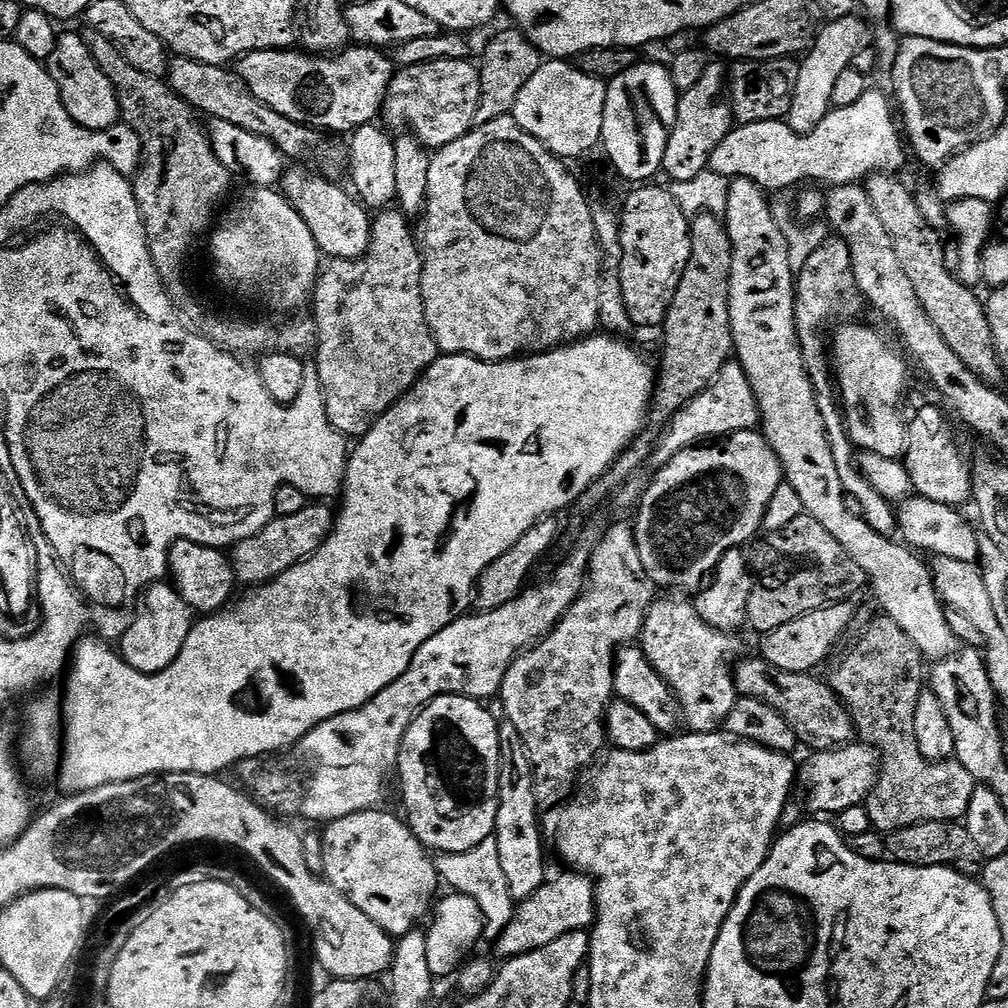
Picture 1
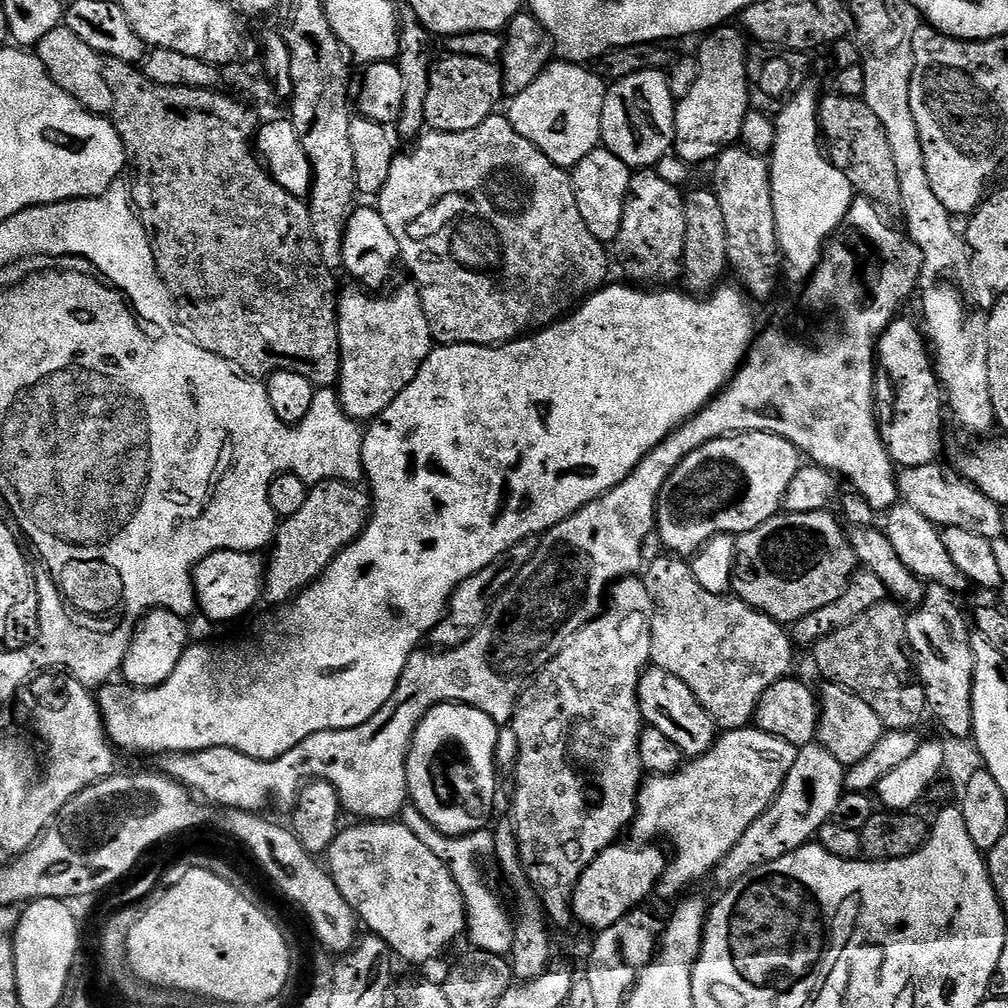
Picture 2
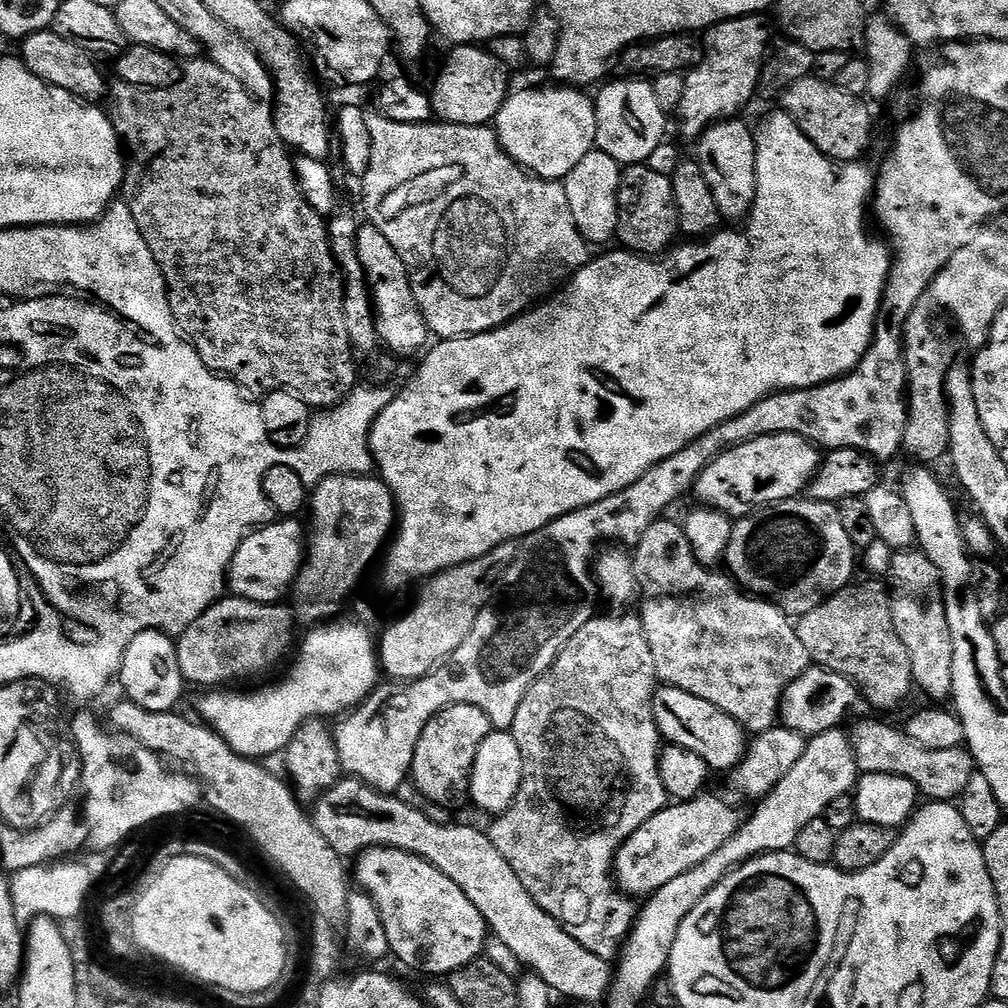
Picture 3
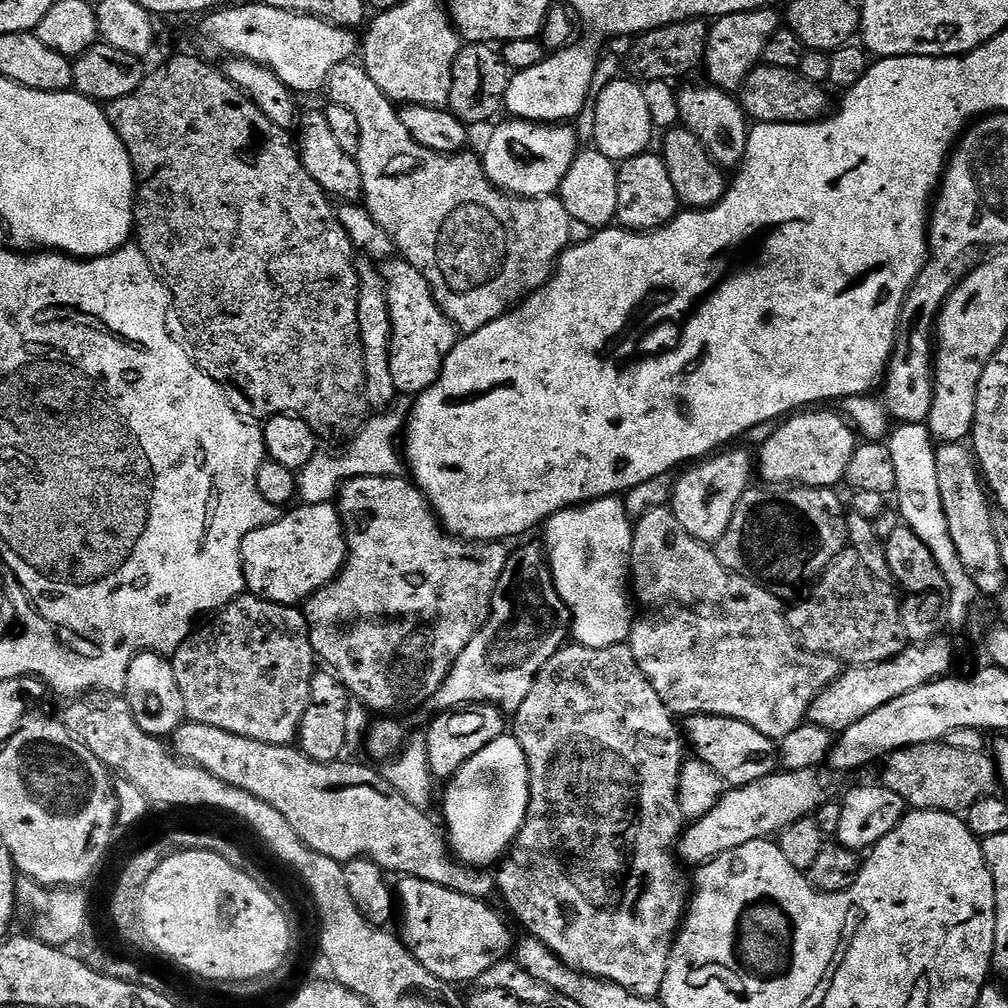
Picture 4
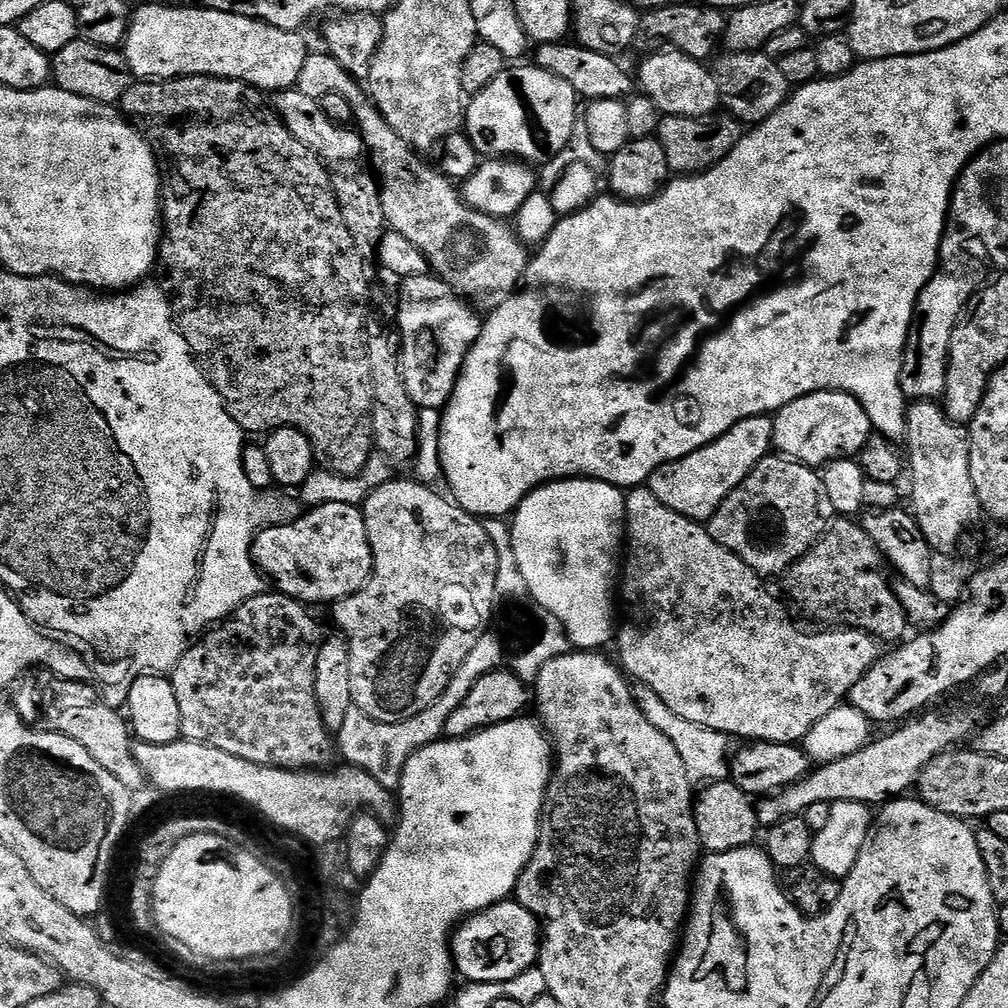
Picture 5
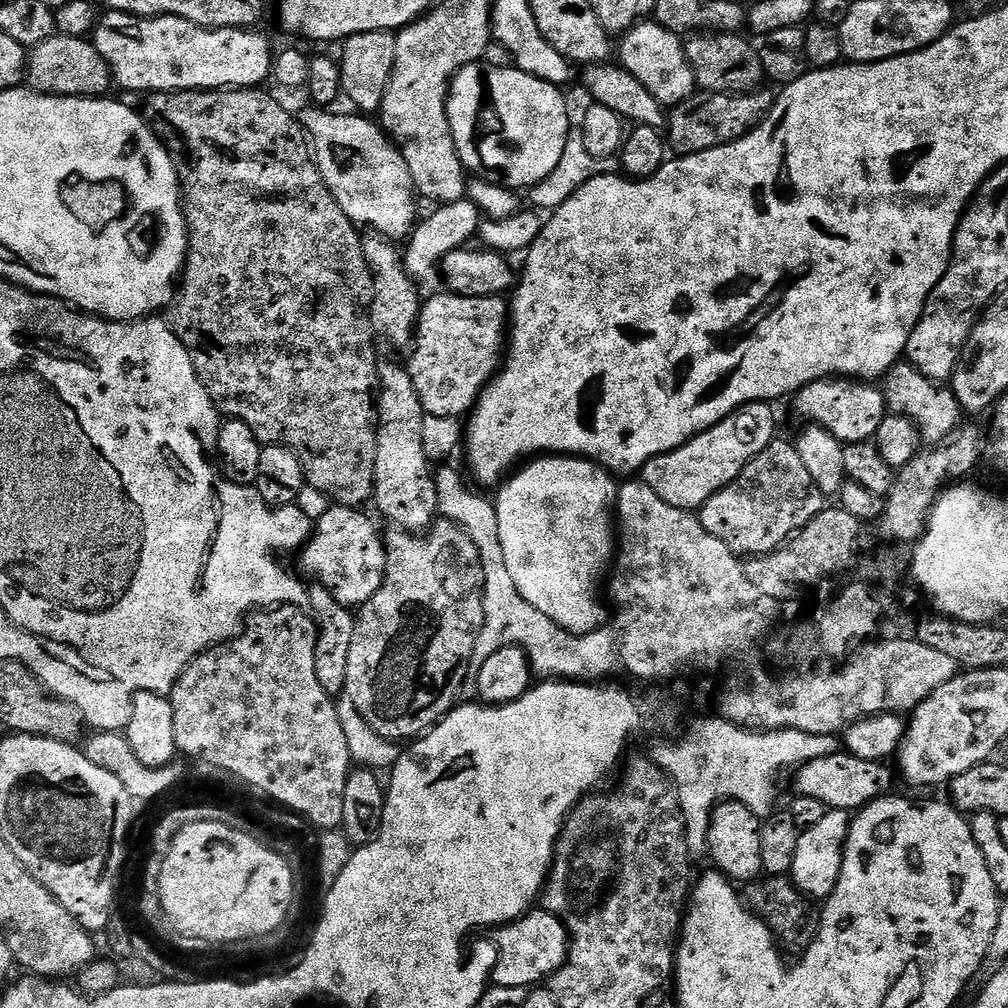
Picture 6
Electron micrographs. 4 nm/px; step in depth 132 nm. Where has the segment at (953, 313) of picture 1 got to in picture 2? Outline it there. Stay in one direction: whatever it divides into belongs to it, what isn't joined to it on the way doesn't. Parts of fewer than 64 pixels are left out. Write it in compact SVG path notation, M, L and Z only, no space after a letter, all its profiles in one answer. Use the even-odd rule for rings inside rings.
M831 95L821 99L818 117L828 159L846 174L853 193L866 197L877 206L899 205L898 169L894 167L890 141L886 139L886 130L882 130L882 122L878 122L874 110L866 106L863 98Z

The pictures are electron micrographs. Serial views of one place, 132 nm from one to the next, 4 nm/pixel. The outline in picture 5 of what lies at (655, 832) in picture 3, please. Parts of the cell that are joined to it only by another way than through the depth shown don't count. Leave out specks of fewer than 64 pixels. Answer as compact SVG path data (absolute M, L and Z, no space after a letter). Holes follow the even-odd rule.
M928 710L907 722L901 723L889 736L873 739L858 754L850 754L850 758L838 758L838 762L819 765L815 770L809 771L807 776L803 776L797 784L790 785L779 794L769 795L761 799L758 804L758 820L761 825L771 826L780 820L789 818L800 818L810 806L819 804L841 804L842 802L862 802L873 806L883 805L893 798L900 798L905 795L908 787L915 785L920 776L924 773L924 768L936 756L941 756L943 752L949 751L953 746L960 746L964 739L971 737L974 732L972 720L964 712L948 712L943 716L940 712Z

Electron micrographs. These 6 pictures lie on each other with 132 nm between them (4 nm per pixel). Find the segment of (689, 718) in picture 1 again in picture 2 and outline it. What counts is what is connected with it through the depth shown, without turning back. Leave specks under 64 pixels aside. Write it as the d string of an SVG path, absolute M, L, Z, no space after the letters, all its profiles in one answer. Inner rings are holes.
M675 554L663 555L653 564L651 561L642 576L644 585L650 590L654 609L651 663L674 674L674 678L682 678L682 682L690 686L694 698L702 702L717 729L733 732L743 728L747 716L748 719L755 717L762 694L766 694L766 690L774 686L774 682L785 679L791 673L788 671L792 668L793 637L785 625L771 620L769 616L762 614L757 608L752 608L735 595L715 596L710 594L710 590L702 590L687 559Z

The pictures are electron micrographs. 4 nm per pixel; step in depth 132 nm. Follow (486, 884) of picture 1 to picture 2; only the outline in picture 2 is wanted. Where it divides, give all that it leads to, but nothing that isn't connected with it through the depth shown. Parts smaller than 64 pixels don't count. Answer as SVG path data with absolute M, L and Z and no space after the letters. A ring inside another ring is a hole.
M410 802L405 804L399 815L399 821L413 831L417 839L433 851L434 856L442 861L455 880L459 892L463 895L465 906L466 938L473 949L482 950L505 957L513 948L513 934L515 932L513 921L497 896L486 886L482 878L480 858L484 854L491 855L496 849L495 833L488 828L471 832L470 835L450 837L441 834L436 828L426 822L421 812Z

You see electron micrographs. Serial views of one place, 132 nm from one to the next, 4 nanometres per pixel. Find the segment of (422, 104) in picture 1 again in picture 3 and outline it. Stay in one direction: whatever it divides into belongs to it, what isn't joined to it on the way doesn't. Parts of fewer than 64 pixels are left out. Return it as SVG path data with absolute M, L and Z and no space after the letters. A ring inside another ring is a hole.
M456 46L451 50L452 57L445 62L436 85L430 88L433 117L445 124L491 125L498 110L502 110L505 98L510 94L509 73L500 59L492 55L487 47Z

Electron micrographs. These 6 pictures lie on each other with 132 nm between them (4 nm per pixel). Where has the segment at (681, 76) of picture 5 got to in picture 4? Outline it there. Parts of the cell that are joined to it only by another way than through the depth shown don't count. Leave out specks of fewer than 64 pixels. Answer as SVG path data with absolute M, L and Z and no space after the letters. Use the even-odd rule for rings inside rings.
M715 86L707 87L679 89L677 100L680 124L697 136L721 169L732 170L746 154L750 121L745 116L744 109L740 107L739 99L733 93Z

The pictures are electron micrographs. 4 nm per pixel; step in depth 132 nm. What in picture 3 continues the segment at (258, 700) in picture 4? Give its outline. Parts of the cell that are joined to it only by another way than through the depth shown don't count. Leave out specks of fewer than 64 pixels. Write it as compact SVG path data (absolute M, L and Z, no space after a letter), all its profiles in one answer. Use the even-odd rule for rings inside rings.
M221 598L216 601L216 603L211 604L207 610L199 616L194 623L189 626L189 628L180 633L178 639L176 640L176 653L178 654L178 666L182 670L184 675L185 685L191 686L192 684L199 690L220 690L228 684L231 680L252 680L255 676L264 676L267 674L271 668L276 668L284 660L284 655L288 651L291 653L294 648L294 640L292 644L292 624L294 625L294 616L291 611L288 612L284 609L285 605L283 603L278 604L259 604L258 602L250 602L249 600L242 600L239 598Z

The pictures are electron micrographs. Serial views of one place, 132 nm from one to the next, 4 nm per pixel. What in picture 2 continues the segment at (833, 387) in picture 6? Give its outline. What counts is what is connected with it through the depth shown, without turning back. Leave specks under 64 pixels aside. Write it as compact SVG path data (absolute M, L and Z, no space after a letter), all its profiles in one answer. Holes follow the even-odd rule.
M738 432L734 436L723 436L714 442L706 442L706 446L702 446L698 450L694 450L694 454L690 454L683 462L676 467L674 474L670 474L670 478L666 478L666 482L662 486L660 496L656 500L656 527L655 535L660 535L660 540L665 544L669 553L675 554L681 558L691 558L695 556L696 551L707 542L710 538L714 538L718 534L726 534L727 532L739 534L741 532L749 532L758 526L762 526L762 522L766 522L770 517L777 515L781 511L784 503L784 495L786 494L786 486L790 486L790 478L794 478L794 474L802 467L802 453L789 440L781 436L775 436L769 432Z

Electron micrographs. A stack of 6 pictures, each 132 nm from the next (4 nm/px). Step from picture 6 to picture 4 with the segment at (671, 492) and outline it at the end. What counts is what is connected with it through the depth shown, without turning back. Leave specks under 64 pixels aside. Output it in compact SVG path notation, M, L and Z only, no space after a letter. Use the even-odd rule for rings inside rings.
M732 446L727 450L717 451L715 454L709 455L703 460L693 463L691 466L685 467L683 471L679 473L681 476L679 477L677 475L675 477L672 485L670 507L674 518L678 518L682 530L686 530L686 534L698 538L709 546L715 545L716 541L722 538L722 534L726 532L726 526L730 526L730 518L734 518L734 510L738 506L742 494L748 491L754 480L753 453L751 456L751 454L747 452L747 450L749 451L747 447L744 447L745 449L736 447L740 446Z

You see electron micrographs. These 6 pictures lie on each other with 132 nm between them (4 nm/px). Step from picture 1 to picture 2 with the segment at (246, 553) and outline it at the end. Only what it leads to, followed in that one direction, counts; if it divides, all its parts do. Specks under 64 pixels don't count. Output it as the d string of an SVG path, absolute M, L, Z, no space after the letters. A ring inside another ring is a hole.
M323 480L320 484L309 487L308 497L298 514L283 517L282 523L276 529L276 535L267 553L264 570L263 603L279 606L288 603L297 592L313 584L318 577L332 564L332 560L344 547L360 537L360 533L368 525L368 517L372 511L369 493L363 487L347 484L341 480Z

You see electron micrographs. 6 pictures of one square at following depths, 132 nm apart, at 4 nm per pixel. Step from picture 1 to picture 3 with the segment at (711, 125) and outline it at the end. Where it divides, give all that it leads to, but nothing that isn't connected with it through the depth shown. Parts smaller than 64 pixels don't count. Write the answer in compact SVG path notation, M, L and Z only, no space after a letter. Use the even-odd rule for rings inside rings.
M763 15L739 16L733 20L724 20L721 24L714 24L702 36L702 55L697 59L694 67L684 76L684 93L682 102L676 107L675 119L680 119L680 132L691 142L699 141L711 124L719 120L736 118L741 115L740 107L752 100L752 95L757 95L760 86L760 70L770 51L768 44L768 24Z

